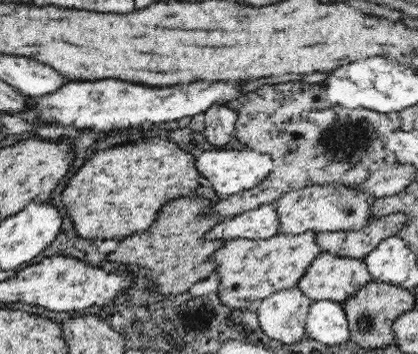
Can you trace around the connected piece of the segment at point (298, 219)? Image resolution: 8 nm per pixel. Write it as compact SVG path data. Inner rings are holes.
M309 185L286 192L274 203L279 228L277 234L298 235L302 232L353 232L371 222L369 208L376 198L357 191L355 186L343 185Z

